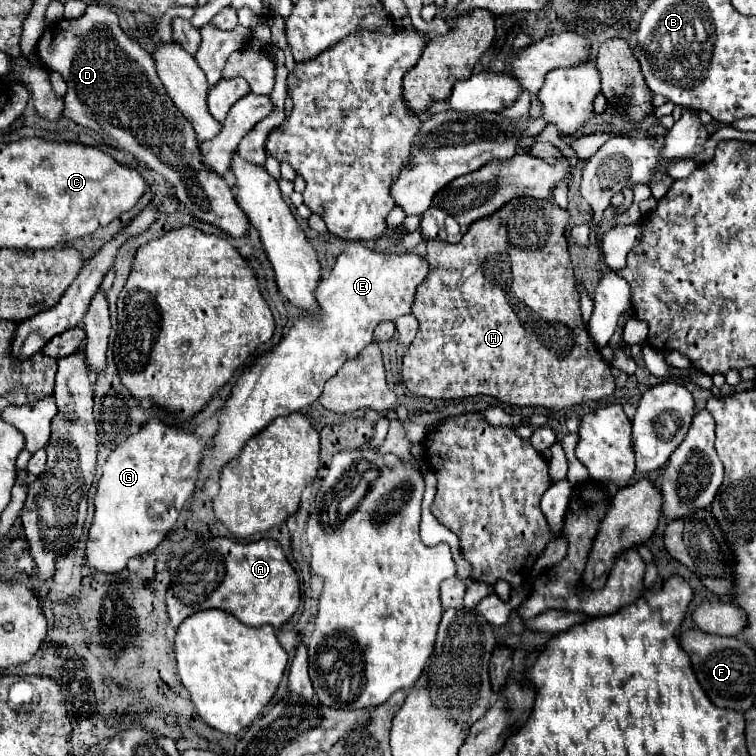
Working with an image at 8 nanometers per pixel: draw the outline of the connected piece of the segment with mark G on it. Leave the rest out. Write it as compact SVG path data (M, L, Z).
M153 417L145 423L137 435L131 435L125 443L117 445L115 451L107 457L103 465L103 475L99 479L99 489L93 495L95 515L89 527L85 557L91 569L111 575L119 573L127 567L127 561L133 557L141 557L151 553L163 541L176 523L185 501L193 495L197 475L199 475L199 461L207 447L207 441L197 437L195 433L179 431L175 427L163 425Z

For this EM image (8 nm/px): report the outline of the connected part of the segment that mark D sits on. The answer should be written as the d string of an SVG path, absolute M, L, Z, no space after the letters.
M89 5L87 11L77 19L65 19L61 23L49 25L37 43L37 57L41 65L45 65L49 71L59 71L67 81L67 95L63 97L65 99L63 117L101 133L103 137L109 139L113 147L129 151L137 159L145 161L149 169L157 171L167 183L175 187L175 197L199 221L211 223L235 239L245 237L249 233L249 219L237 205L229 185L221 177L205 171L205 167L201 165L201 153L193 127L169 99L155 71L155 61L137 41L133 41L119 27L119 17L109 7Z

